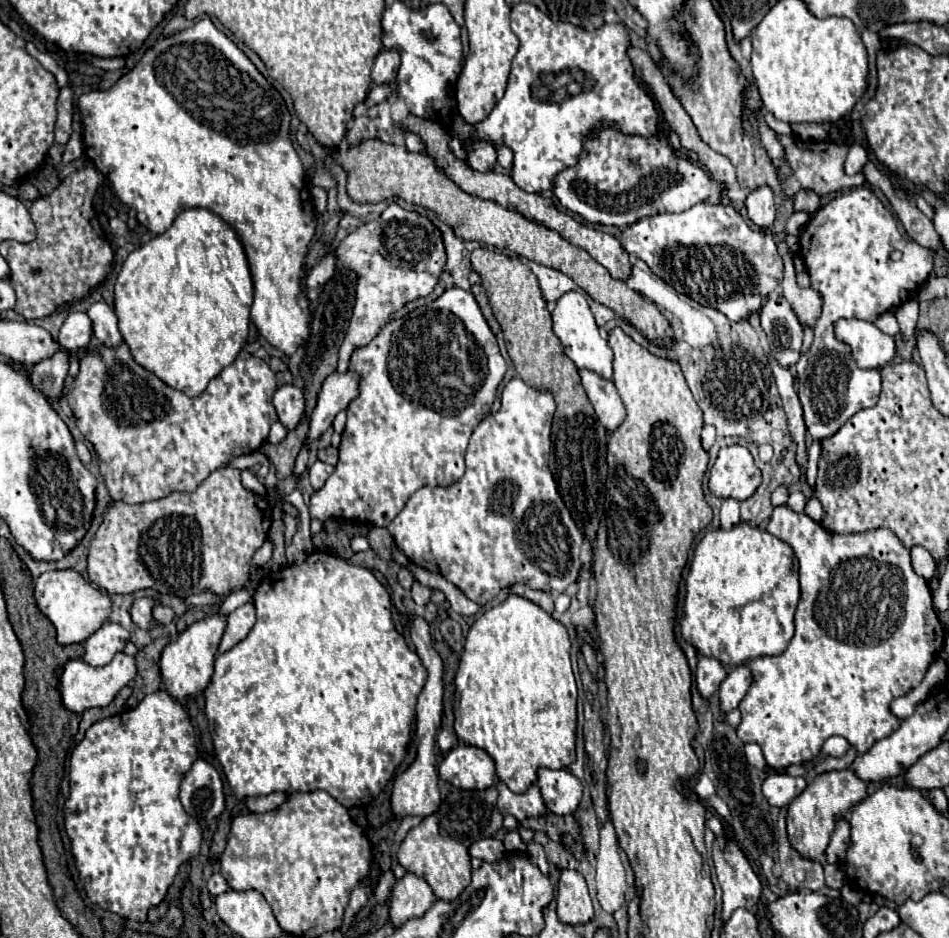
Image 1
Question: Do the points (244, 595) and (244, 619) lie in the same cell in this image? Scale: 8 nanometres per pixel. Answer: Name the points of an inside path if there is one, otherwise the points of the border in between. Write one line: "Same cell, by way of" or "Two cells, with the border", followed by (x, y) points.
Two cells, with the border (227, 615), (235, 611), (237, 607), (245, 605), (245, 603), (248, 602), (252, 602)

